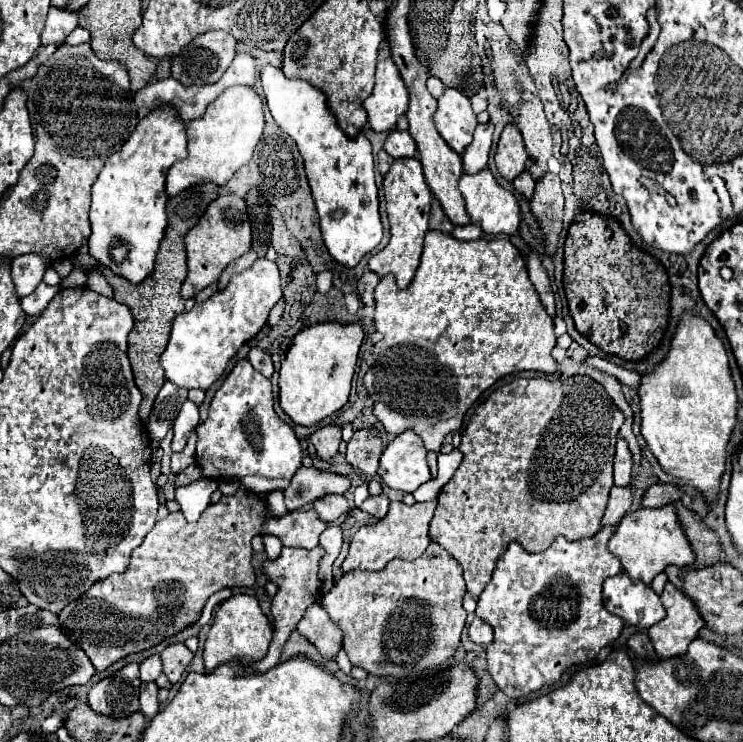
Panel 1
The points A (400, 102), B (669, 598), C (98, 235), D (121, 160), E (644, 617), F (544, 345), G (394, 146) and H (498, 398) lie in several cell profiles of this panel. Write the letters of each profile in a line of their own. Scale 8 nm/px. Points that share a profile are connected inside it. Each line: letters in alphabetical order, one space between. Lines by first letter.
A
B
C D
E
F
G
H

